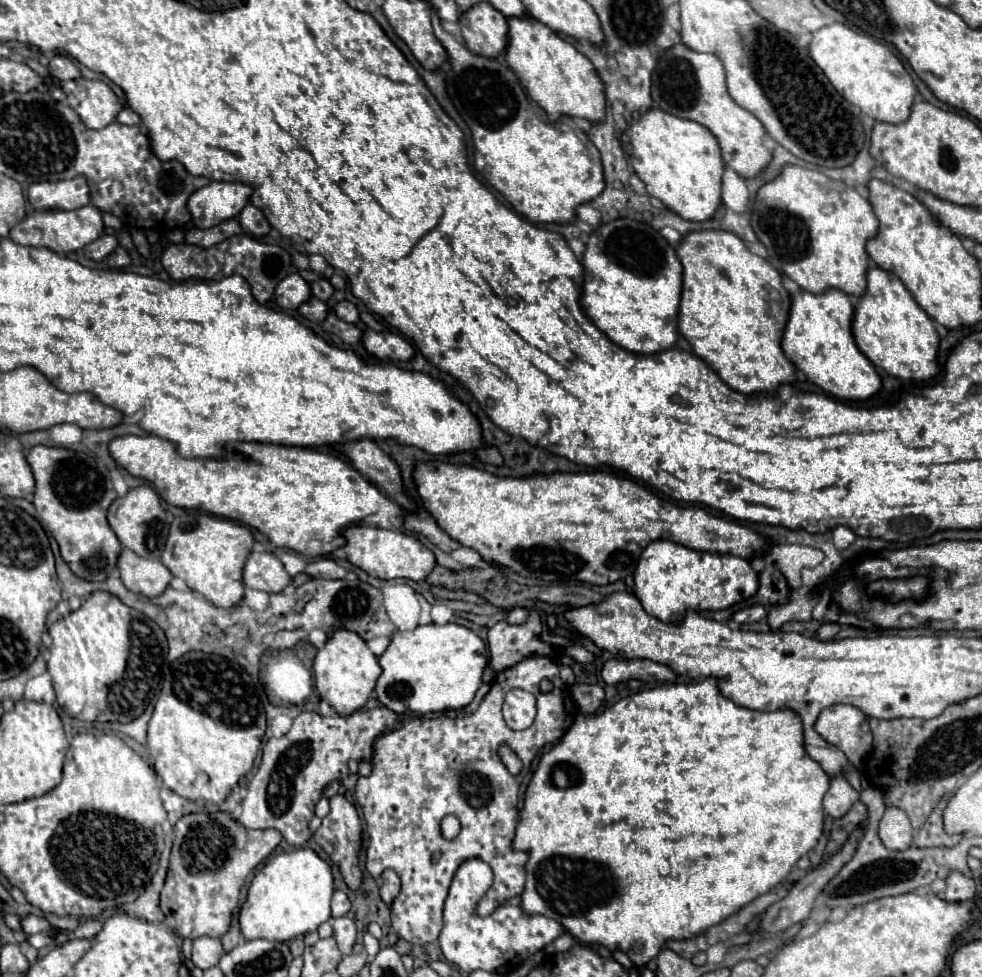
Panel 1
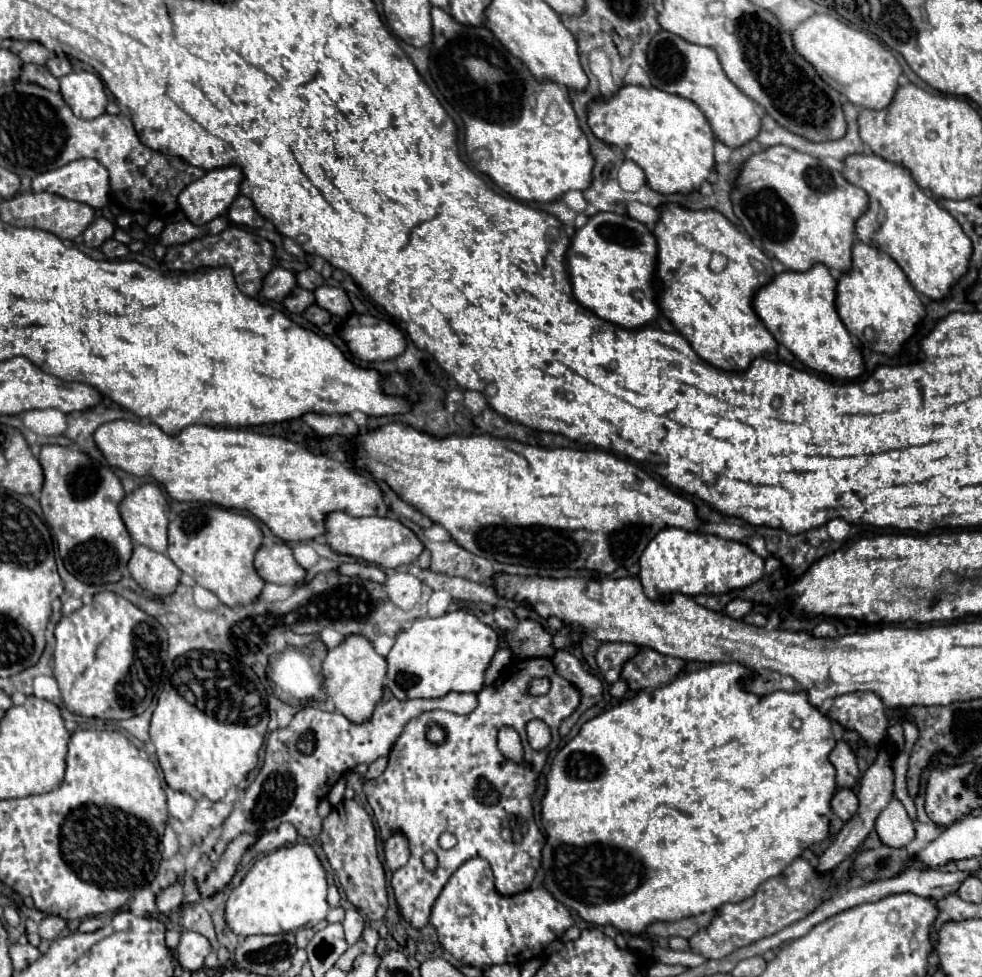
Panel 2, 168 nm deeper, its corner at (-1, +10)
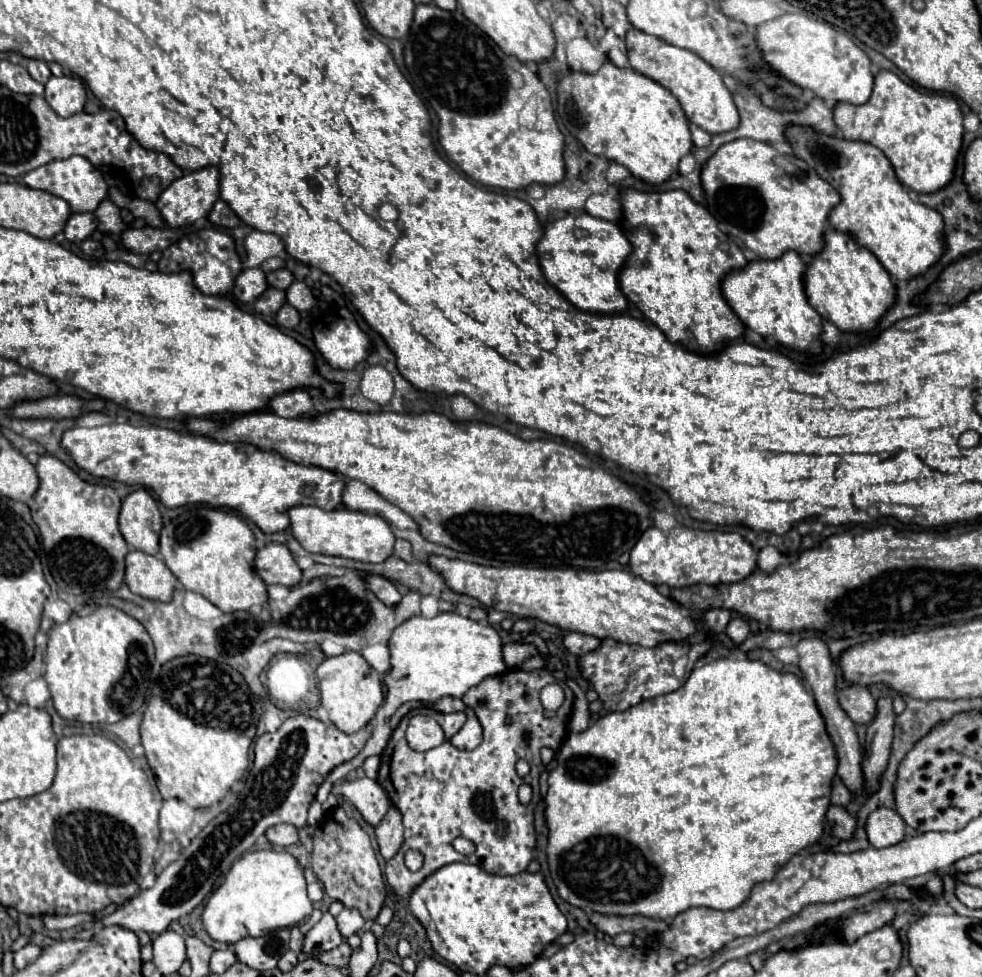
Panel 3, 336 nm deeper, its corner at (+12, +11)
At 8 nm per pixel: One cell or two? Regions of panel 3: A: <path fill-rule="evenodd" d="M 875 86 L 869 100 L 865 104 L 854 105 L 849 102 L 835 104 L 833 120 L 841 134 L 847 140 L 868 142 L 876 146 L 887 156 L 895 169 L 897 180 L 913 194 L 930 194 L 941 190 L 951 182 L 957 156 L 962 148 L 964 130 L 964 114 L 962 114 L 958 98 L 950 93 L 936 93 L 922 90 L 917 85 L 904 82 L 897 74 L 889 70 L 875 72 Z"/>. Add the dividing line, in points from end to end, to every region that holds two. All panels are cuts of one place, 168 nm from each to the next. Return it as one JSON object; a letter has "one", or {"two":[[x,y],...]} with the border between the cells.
{"A":"one"}

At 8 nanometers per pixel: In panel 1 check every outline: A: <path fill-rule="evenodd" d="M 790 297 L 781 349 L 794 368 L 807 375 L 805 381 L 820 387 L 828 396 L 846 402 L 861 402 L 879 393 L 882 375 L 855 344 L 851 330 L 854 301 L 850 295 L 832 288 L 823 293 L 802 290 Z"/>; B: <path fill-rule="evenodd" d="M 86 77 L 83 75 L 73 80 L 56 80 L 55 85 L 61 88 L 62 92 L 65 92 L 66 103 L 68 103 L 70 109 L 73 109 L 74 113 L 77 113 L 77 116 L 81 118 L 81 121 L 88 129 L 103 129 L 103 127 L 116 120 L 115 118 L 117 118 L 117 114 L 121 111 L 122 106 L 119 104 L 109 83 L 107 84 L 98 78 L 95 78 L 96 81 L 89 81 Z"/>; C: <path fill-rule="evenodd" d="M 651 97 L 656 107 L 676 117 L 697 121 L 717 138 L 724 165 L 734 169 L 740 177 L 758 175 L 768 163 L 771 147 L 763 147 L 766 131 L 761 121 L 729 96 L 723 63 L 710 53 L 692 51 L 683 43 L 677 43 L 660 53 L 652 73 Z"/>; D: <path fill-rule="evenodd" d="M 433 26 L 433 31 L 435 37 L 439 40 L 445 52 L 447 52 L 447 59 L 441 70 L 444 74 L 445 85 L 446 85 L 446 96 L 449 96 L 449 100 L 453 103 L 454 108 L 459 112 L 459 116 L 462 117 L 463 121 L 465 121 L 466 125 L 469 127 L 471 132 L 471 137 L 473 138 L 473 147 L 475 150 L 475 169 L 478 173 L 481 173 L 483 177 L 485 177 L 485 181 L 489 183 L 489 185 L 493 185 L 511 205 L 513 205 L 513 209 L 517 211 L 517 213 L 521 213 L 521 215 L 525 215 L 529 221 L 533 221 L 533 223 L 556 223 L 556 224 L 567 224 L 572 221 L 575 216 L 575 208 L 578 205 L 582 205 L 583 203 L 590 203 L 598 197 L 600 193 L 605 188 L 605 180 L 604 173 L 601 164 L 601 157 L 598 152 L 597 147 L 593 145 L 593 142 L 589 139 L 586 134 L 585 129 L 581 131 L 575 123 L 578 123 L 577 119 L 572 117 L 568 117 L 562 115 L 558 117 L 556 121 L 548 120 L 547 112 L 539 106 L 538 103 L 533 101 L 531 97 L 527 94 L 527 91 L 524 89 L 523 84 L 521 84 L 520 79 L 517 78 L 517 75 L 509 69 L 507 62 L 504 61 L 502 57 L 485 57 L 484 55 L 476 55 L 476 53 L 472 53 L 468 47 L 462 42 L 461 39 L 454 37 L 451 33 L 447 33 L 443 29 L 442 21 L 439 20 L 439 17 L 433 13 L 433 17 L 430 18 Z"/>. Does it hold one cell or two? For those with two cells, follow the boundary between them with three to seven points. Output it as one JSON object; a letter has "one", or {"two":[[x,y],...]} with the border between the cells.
{"A":"one","B":"one","C":"one","D":"one"}

